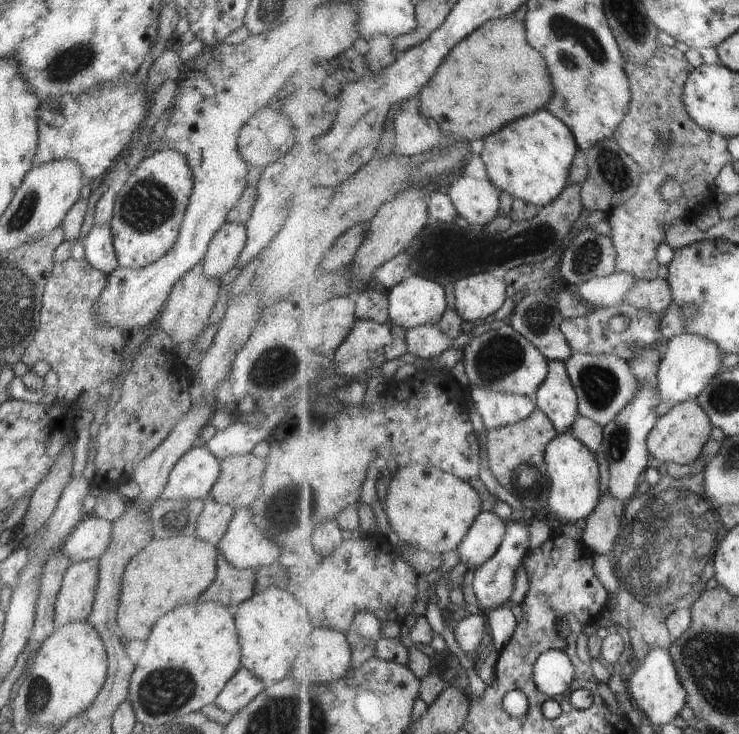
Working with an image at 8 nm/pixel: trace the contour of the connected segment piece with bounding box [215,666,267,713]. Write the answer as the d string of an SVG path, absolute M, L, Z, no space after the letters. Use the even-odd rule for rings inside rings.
M241 666L224 685L216 697L215 704L224 712L236 713L246 708L265 689L266 686L262 684L267 683L252 676L246 668Z

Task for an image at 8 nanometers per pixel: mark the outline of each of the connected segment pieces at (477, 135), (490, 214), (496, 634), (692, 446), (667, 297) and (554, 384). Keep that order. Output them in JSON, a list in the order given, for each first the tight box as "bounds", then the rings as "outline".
[{"bounds":[418,15,554,142],"outline":[[[515,15],[491,20],[481,26],[450,52],[449,58],[438,69],[434,78],[424,87],[419,97],[420,108],[418,112],[422,116],[437,120],[446,136],[471,142],[485,140],[498,130],[502,130],[506,124],[542,110],[554,96],[553,76],[546,58],[528,42],[528,36],[529,32],[525,21],[522,22]]]},{"bounds":[448,175,502,227],"outline":[[[462,175],[454,182],[448,193],[454,204],[457,204],[461,216],[470,225],[486,227],[500,215],[500,208],[502,208],[495,187],[489,177],[477,179]]]},{"bounds":[489,603,518,654],"outline":[[[510,603],[492,609],[489,613],[490,635],[499,654],[504,652],[506,646],[510,644],[510,640],[515,638],[514,634],[516,634],[518,625]]]},{"bounds":[648,400,715,464],"outline":[[[699,400],[677,404],[673,409],[662,415],[656,428],[650,433],[648,446],[651,454],[662,462],[692,464],[703,457],[706,445],[711,441],[715,426],[709,412],[702,408]]]},{"bounds":[626,277,674,315],"outline":[[[658,277],[654,280],[638,280],[636,286],[632,286],[626,298],[626,304],[636,306],[638,310],[648,310],[665,315],[672,302],[674,302],[674,292],[668,279]]]},{"bounds":[537,360,581,433],"outline":[[[562,360],[549,362],[549,378],[537,392],[538,409],[544,410],[560,433],[570,431],[581,414],[580,397]]]}]

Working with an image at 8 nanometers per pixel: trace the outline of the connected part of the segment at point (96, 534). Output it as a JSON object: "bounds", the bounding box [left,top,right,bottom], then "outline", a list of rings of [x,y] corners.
{"bounds":[62,515,112,564],"outline":[[[92,515],[78,523],[67,536],[62,550],[71,564],[99,559],[112,540],[112,523]]]}

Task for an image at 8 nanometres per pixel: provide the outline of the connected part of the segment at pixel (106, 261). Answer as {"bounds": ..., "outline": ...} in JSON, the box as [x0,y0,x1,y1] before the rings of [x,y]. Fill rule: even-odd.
{"bounds":[83,225,119,275],"outline":[[[94,225],[83,239],[83,245],[85,259],[100,272],[109,275],[119,267],[109,226]]]}

